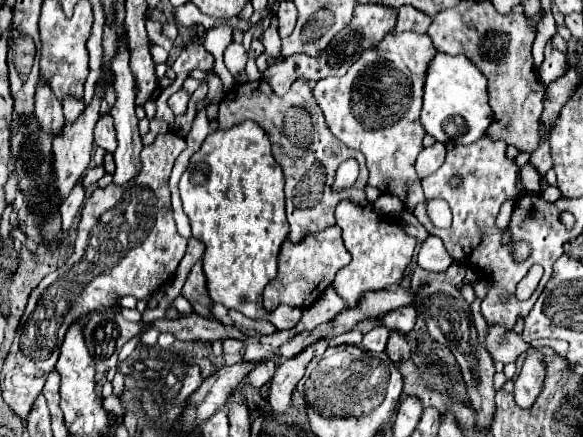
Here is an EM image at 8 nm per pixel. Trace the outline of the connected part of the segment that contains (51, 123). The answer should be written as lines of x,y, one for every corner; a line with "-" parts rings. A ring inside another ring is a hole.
39,78
35,90
35,116
41,126
45,126
45,130
53,130
53,136
61,134
61,126
65,126
61,102
43,78

